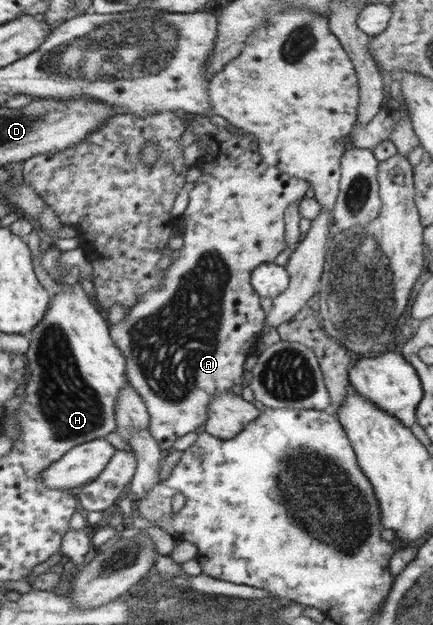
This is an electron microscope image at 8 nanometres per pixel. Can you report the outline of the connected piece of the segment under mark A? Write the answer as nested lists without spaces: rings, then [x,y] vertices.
[[[196,117],[192,122],[186,123],[186,128],[191,125],[195,128],[195,134],[198,134],[196,143],[201,144],[201,148],[205,148],[205,158],[201,162],[201,176],[195,182],[195,187],[189,191],[189,202],[183,212],[173,223],[172,227],[179,231],[182,235],[184,243],[180,248],[180,256],[173,259],[172,263],[165,269],[164,280],[162,284],[155,286],[153,290],[143,295],[135,306],[131,307],[123,320],[110,327],[110,337],[115,346],[123,353],[125,357],[125,365],[127,365],[127,379],[130,386],[141,396],[150,416],[149,430],[150,434],[155,438],[159,448],[165,452],[173,445],[177,445],[178,440],[201,430],[207,420],[209,404],[211,398],[229,392],[229,389],[235,384],[241,384],[243,380],[244,367],[247,357],[253,353],[256,346],[259,332],[264,328],[266,319],[265,312],[261,307],[261,297],[254,291],[250,283],[251,272],[261,263],[271,263],[286,248],[285,240],[285,219],[284,214],[290,204],[296,200],[304,198],[305,192],[309,190],[310,184],[301,178],[291,177],[279,171],[279,168],[271,167],[271,164],[263,164],[257,155],[258,144],[256,138],[242,130],[219,128],[219,125],[213,124],[207,117]]]

